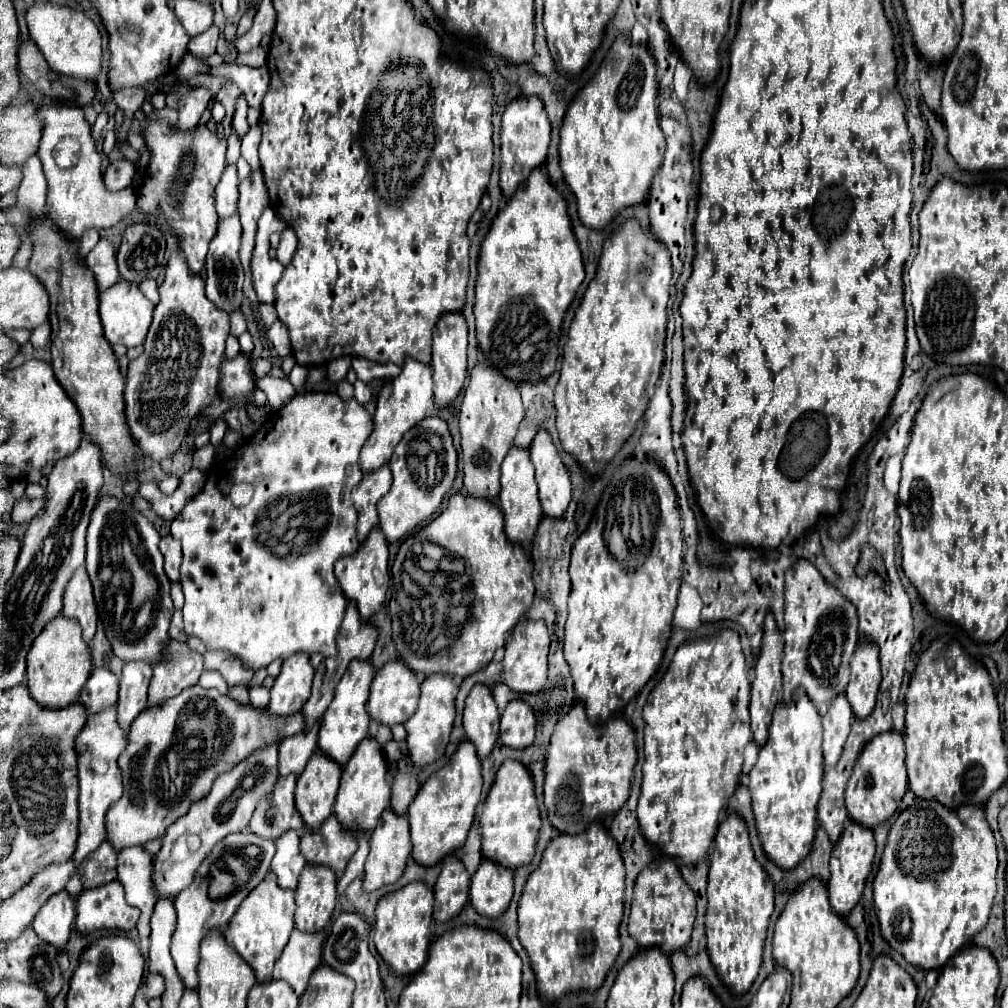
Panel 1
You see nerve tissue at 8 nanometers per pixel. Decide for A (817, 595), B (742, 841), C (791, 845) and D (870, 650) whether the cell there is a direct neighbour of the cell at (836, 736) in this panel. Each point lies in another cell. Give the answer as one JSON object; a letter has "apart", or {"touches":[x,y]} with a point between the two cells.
{"A":{"touches":[835,696]},"B":"apart","C":{"touches":[822,740]},"D":{"touches":[849,705]}}

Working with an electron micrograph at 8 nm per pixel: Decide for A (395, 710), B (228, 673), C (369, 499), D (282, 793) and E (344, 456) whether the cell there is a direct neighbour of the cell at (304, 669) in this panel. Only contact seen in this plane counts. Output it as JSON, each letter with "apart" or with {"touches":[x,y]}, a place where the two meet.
{"A":"apart","B":"apart","C":"apart","D":"apart","E":{"touches":[295,653]}}

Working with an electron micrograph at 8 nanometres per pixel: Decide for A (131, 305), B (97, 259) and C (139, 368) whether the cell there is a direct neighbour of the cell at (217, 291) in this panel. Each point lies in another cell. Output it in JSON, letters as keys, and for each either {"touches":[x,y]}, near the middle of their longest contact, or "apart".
{"A":"apart","B":"apart","C":{"touches":[211,300]}}

